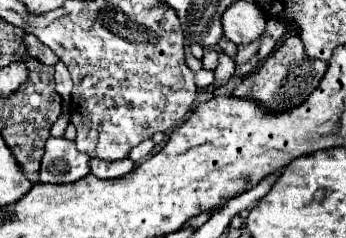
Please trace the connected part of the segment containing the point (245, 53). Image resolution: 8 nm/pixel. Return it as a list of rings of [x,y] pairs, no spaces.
[[[256,40],[256,42],[250,42],[248,46],[238,46],[238,54],[236,54],[236,66],[240,66],[240,64],[244,64],[244,62],[248,62],[254,54],[256,54],[256,50],[260,48],[260,40]]]

